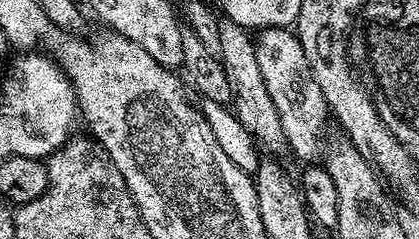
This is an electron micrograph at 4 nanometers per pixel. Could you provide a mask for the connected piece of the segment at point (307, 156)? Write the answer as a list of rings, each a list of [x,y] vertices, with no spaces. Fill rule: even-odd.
[[[288,27],[261,29],[254,40],[258,68],[264,76],[266,91],[270,91],[270,99],[274,99],[287,148],[292,148],[304,163],[315,162],[320,148],[321,153],[325,148],[324,132],[328,129],[328,121],[330,125],[330,110],[318,83],[314,83],[310,63],[306,63],[306,51],[302,51],[302,43]]]

